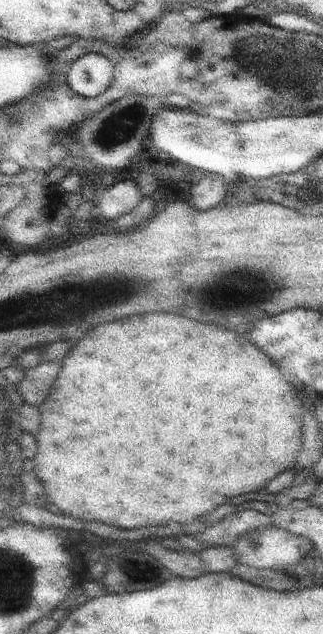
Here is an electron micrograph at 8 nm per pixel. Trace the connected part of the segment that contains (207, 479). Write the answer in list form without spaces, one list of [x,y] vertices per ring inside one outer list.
[[[147,313],[147,315],[143,315],[143,317],[135,315],[135,317],[125,317],[125,319],[119,319],[119,321],[111,321],[111,323],[101,323],[101,325],[97,325],[95,329],[91,329],[91,331],[73,347],[73,351],[63,359],[61,373],[59,373],[55,383],[51,386],[49,395],[45,398],[45,401],[40,403],[38,407],[41,414],[41,423],[36,433],[36,440],[37,443],[39,443],[39,453],[37,453],[33,459],[34,469],[32,471],[35,472],[39,483],[45,488],[50,508],[63,513],[63,515],[70,515],[72,518],[77,518],[78,520],[101,521],[101,523],[115,525],[115,527],[123,529],[135,529],[135,527],[152,528],[158,525],[165,525],[169,523],[169,521],[173,524],[193,523],[199,519],[199,517],[203,517],[203,515],[211,515],[217,507],[227,504],[227,501],[233,499],[233,497],[245,495],[245,493],[261,492],[267,487],[267,483],[269,483],[271,479],[277,477],[279,473],[283,473],[283,471],[294,467],[303,449],[304,405],[302,398],[303,394],[297,388],[296,383],[277,367],[271,357],[262,349],[259,349],[253,342],[239,337],[237,333],[233,333],[233,331],[229,331],[229,329],[223,329],[223,327],[217,327],[217,325],[213,327],[213,325],[209,325],[209,323],[205,325],[205,323],[201,323],[201,321],[193,321],[193,319],[189,319],[189,317],[175,315],[175,313]]]

